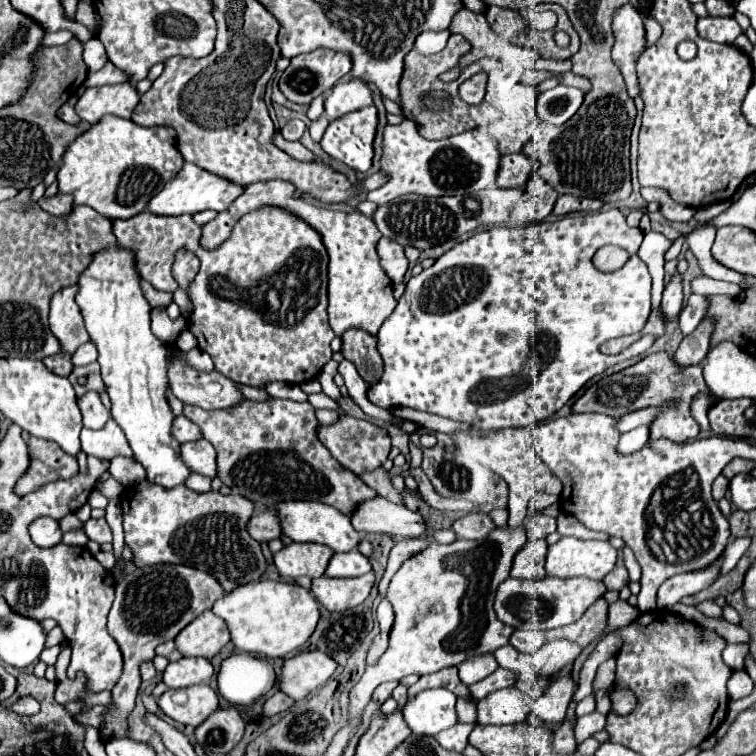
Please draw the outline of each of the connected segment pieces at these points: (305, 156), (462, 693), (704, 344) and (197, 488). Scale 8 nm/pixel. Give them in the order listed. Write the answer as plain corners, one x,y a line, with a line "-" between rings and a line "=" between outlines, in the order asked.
276,130
276,134
274,136
274,144
278,146
281,150
284,150
287,154
290,154
293,158
302,161
314,161
317,160
317,157
308,150
305,146
303,146
300,141
286,141
282,138
279,130
=
442,668
434,674
426,674
422,676
414,686
408,688
408,696
414,696
416,692
428,690
428,688
446,688
450,692
454,692
460,698
468,698
468,686
462,684
462,680
458,678
458,668
=
704,320
690,336
686,336
682,340
682,344
674,352
672,360
678,366
682,366
682,368
700,364
706,358
706,354
708,354
708,338
710,338
710,332
712,332
712,324
708,324
708,320
=
192,472
192,476
188,476
188,480
184,482
190,490
194,490
194,492
208,492
210,490
210,480
208,480
208,476
200,476
200,474
196,474
196,472

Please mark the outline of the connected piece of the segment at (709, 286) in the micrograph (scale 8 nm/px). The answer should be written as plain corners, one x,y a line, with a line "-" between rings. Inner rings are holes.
698,276
698,278
692,280
692,292
696,292
696,294
732,294
732,296
737,296
740,287
734,283
712,280
708,276

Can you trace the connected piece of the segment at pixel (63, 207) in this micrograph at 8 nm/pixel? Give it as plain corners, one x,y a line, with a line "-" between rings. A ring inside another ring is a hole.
58,194
56,196
52,196
52,198
42,198
40,202
38,202
40,206
44,206
44,212
48,212
48,214
52,214
52,216
68,216
68,212
72,210
72,196
68,196
68,194
64,194
64,196
60,196
58,198

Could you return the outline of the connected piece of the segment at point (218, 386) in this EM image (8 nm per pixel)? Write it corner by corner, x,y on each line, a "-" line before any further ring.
172,364
168,368
168,380
174,396
184,404
194,404
200,408
228,408
236,406
244,396
236,390
234,382
220,372
196,372
184,368
182,364

